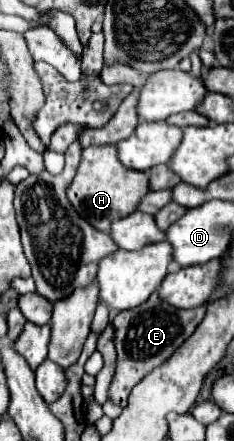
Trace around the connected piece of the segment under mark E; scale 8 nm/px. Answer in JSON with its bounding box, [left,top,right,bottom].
[109,293,205,407]

